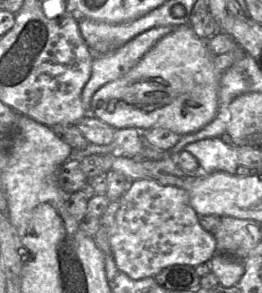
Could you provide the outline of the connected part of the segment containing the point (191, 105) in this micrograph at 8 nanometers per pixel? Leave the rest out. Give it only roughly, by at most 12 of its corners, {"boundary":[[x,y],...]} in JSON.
{"boundary":[[190,24],[99,88],[114,129],[195,133],[221,74]]}

